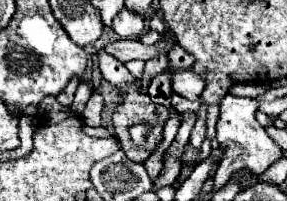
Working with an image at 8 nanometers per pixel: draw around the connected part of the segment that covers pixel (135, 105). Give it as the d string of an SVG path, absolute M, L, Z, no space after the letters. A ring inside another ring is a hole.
M99 50L99 68L101 68L101 72L103 72L103 78L105 78L113 88L117 88L117 94L119 94L119 102L115 104L115 110L113 110L115 136L117 136L117 140L119 140L123 152L127 154L127 158L133 160L133 162L143 164L143 162L151 156L151 152L161 144L161 140L163 140L163 132L161 132L161 130L163 130L163 124L169 120L169 116L171 116L171 112L175 112L175 108L173 108L173 106L165 108L165 106L159 106L159 104L151 106L151 98L149 98L147 92L141 88L141 78L131 76L129 70L125 68L125 64L121 64L121 62L115 60L113 56L105 54L103 50ZM133 124L149 124L151 130L153 130L153 132L149 132L149 134L145 136L145 142L143 142L141 146L135 146L135 144L131 142L129 126L133 126Z

